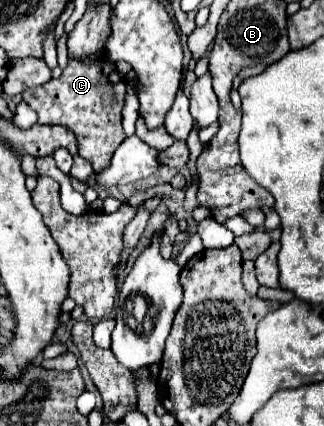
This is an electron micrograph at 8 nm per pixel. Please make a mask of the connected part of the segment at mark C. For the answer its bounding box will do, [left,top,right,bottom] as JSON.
[23,54,127,170]

